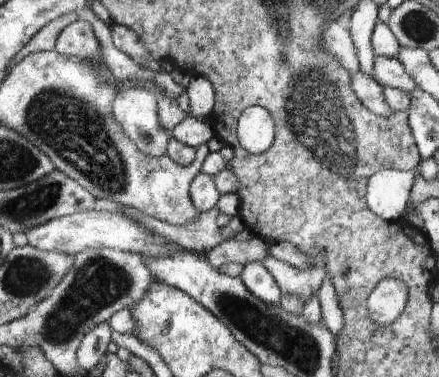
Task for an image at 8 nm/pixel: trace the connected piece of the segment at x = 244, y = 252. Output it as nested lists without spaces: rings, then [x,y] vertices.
[[[254,235],[249,241],[239,239],[219,243],[215,249],[206,253],[208,264],[216,270],[227,263],[247,263],[255,260],[263,261],[269,257],[271,242],[265,241],[260,235]]]

